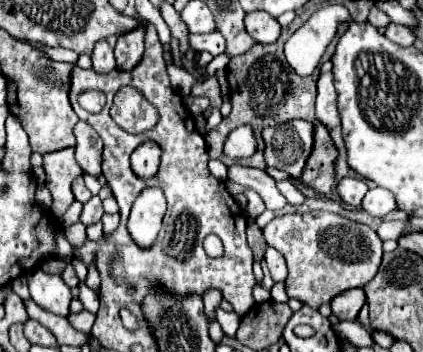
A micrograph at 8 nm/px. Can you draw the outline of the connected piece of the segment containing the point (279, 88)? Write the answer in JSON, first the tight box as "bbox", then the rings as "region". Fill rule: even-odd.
{"bbox":[208,19,318,165],"region":[[[296,19],[288,29],[282,31],[280,39],[272,45],[262,45],[256,43],[252,49],[248,49],[242,55],[232,57],[228,65],[228,83],[230,83],[230,101],[232,101],[232,111],[228,117],[220,121],[208,135],[208,155],[210,159],[220,159],[226,165],[232,161],[224,155],[224,141],[228,133],[240,125],[250,125],[254,131],[254,137],[260,141],[260,131],[266,125],[280,125],[292,119],[304,119],[304,121],[314,121],[314,99],[316,99],[316,79],[318,71],[314,71],[310,77],[298,77],[292,69],[288,69],[286,59],[284,59],[284,41],[290,37],[292,31],[300,27],[302,19]]]}

